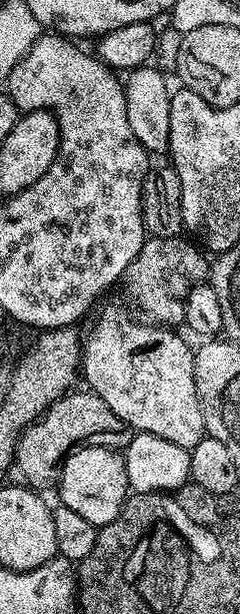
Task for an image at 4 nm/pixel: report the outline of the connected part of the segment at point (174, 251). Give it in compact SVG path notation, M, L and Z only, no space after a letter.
M181 236L169 238L148 237L137 258L126 268L124 283L134 302L143 310L142 315L152 323L166 327L178 327L186 319L187 298L196 284L208 279L210 261L196 245Z

